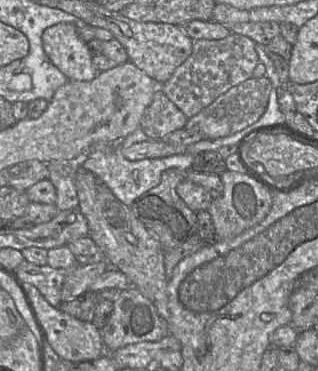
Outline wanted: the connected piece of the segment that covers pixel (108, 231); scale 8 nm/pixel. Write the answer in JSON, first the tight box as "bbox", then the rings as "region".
{"bbox":[75,163,170,323],"region":[[[78,163],[75,185],[79,209],[88,224],[88,236],[103,252],[109,266],[125,274],[131,286],[149,299],[155,306],[157,313],[168,323],[170,318],[168,308],[169,281],[165,274],[165,251],[159,240],[133,215],[130,206],[121,202],[113,194],[102,179]]]}

